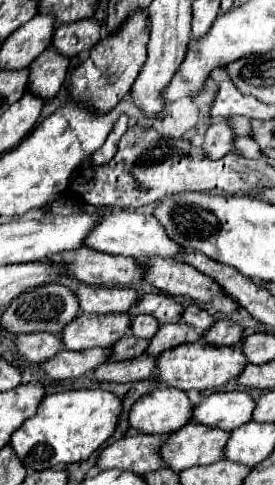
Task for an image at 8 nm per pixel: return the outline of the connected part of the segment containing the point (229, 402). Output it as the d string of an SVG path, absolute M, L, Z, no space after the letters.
M214 392L194 406L190 422L230 432L250 420L254 406L246 392Z

